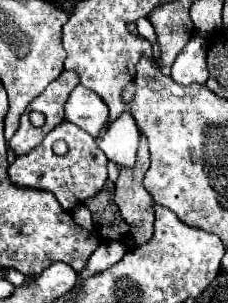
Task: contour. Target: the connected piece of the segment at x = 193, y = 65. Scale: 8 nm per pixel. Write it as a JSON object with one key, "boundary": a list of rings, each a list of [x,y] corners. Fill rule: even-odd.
{"boundary":[[[195,35],[185,45],[185,49],[177,55],[175,63],[171,65],[171,77],[179,85],[191,85],[191,83],[205,83],[209,77],[207,63],[205,63],[205,39]]]}

